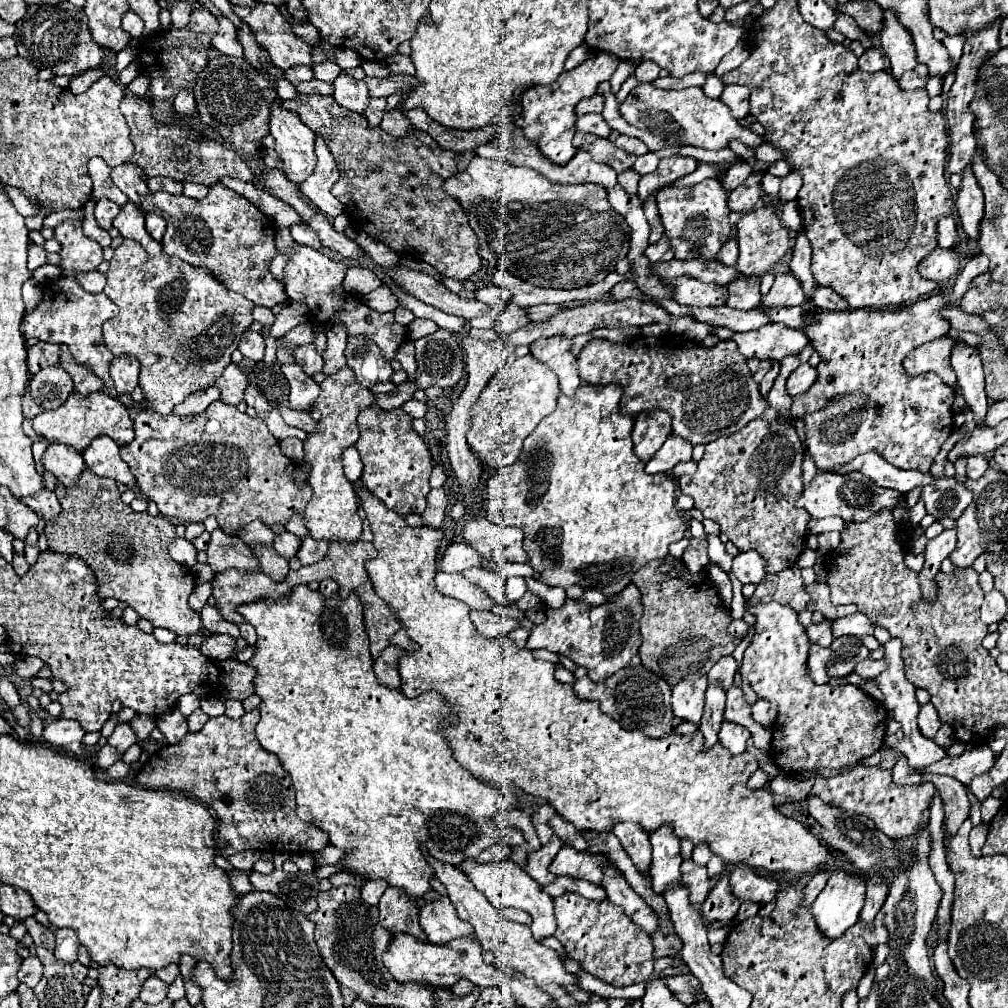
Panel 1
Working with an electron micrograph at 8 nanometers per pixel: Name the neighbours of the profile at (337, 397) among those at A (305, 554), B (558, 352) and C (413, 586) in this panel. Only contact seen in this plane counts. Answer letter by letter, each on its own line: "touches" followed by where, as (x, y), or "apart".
A: touches (317, 540)
B: apart
C: touches (357, 495)

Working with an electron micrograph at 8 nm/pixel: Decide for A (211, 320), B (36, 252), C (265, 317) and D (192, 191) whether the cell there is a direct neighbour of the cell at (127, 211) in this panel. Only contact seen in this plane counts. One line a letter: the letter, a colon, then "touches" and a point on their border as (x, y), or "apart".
A: touches (143, 247)
B: apart
C: apart
D: apart

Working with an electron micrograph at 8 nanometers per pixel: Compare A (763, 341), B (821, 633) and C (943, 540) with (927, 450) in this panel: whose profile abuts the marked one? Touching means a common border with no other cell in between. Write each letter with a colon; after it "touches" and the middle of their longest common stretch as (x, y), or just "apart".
A: touches (807, 337)
B: apart
C: apart

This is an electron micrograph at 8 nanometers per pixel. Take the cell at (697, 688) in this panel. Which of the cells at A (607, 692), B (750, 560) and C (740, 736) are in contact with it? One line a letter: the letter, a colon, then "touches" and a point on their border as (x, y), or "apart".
A: touches (671, 703)
B: apart
C: apart

